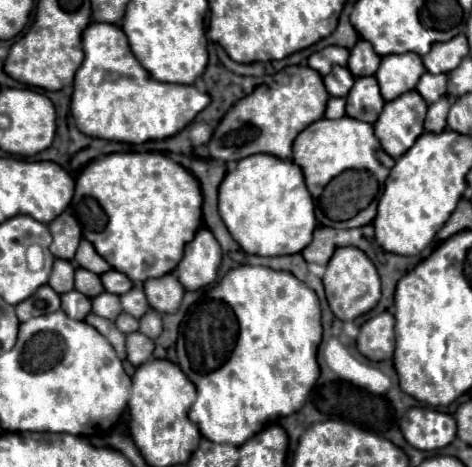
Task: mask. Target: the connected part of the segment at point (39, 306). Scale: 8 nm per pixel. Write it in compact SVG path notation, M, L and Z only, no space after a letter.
M40 287L32 297L16 305L16 315L20 321L28 321L30 317L38 317L44 313L52 313L60 309L60 295L52 291L52 287Z

